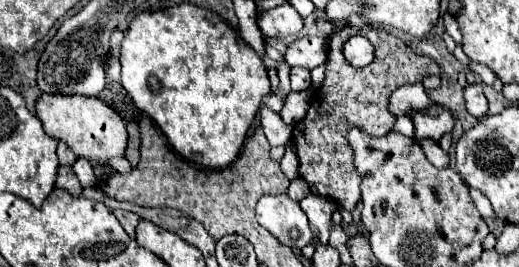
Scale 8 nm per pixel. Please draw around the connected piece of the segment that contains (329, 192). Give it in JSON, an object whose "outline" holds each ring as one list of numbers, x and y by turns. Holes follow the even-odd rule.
{"outline":[[345,26,329,40,329,58,323,86,315,92,315,98,305,118,293,126,293,146,299,156,299,176,317,190,319,196,333,200,345,210,355,210,359,202,357,172,353,170,353,154,345,142,345,130,349,126,365,126,369,134,385,136,395,124,395,114,389,112,389,96,393,90,405,84,419,84,427,76,441,76,441,68,435,60,415,54,403,40,385,32,379,26,355,28],[351,36,367,38,375,48,375,58,363,68,351,66,343,56,343,44]]}

